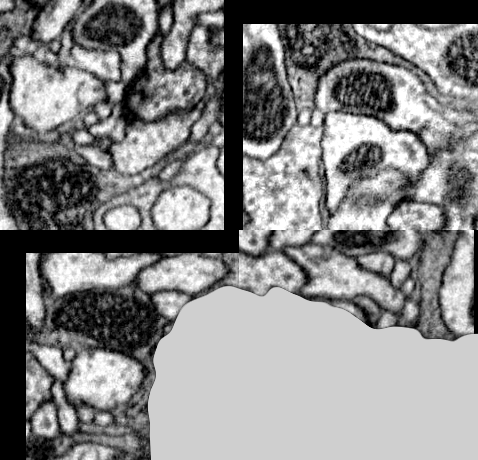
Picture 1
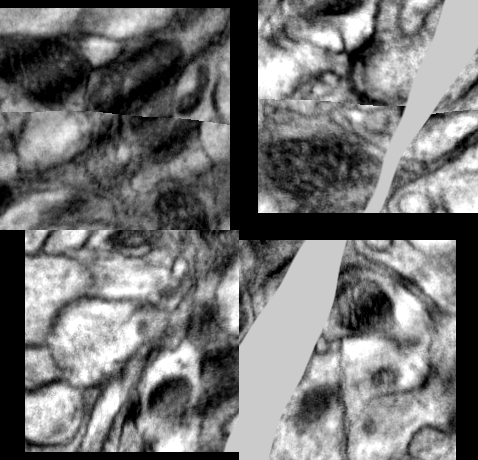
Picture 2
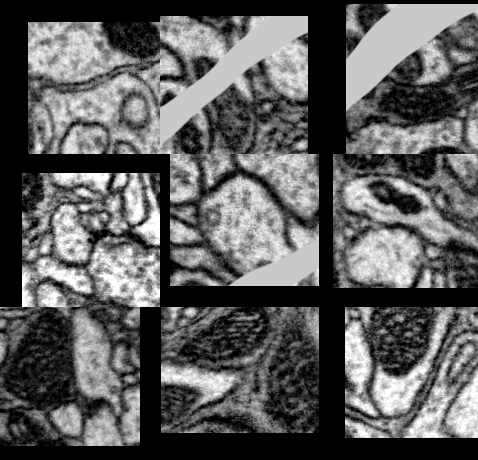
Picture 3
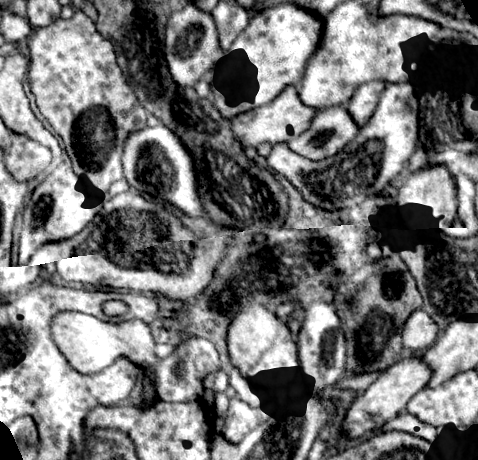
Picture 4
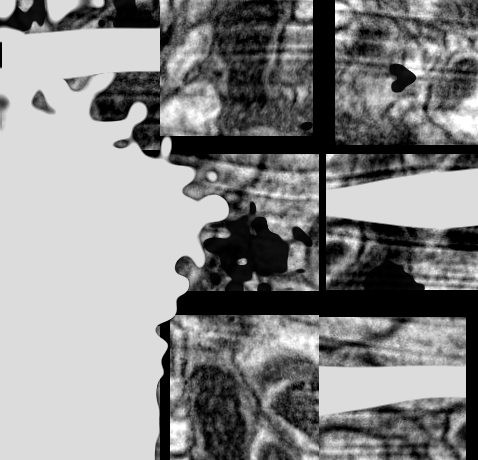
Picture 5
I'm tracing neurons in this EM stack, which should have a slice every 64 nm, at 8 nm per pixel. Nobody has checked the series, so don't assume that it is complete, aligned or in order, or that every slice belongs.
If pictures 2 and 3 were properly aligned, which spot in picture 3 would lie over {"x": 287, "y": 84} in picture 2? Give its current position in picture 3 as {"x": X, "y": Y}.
{"x": 389, "y": 279}

